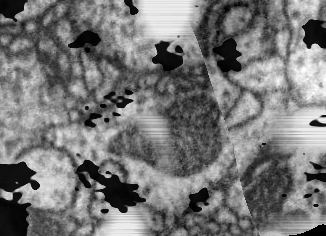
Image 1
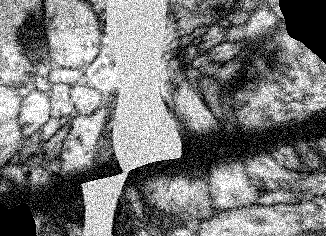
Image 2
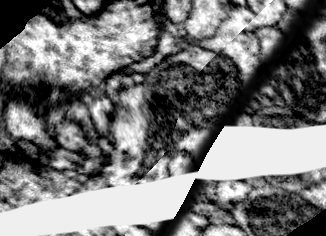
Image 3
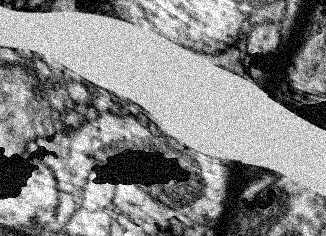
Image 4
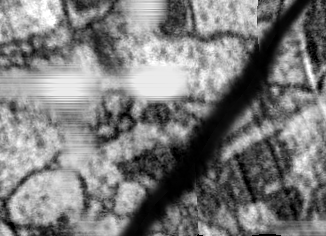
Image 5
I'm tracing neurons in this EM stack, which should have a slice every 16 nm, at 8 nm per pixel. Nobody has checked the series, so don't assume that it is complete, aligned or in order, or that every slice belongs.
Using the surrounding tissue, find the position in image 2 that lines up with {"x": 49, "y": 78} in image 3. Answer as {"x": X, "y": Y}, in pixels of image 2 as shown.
{"x": 279, "y": 75}

